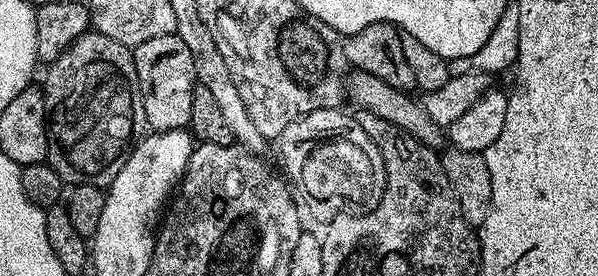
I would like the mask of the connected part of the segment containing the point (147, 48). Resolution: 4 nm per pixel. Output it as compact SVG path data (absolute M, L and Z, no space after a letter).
M175 33L172 35L160 35L151 37L151 41L143 41L131 51L131 71L141 82L141 99L139 95L139 107L143 112L143 119L149 122L148 130L155 131L179 131L190 126L192 97L195 90L195 80L192 71L191 51L187 49L183 41Z

